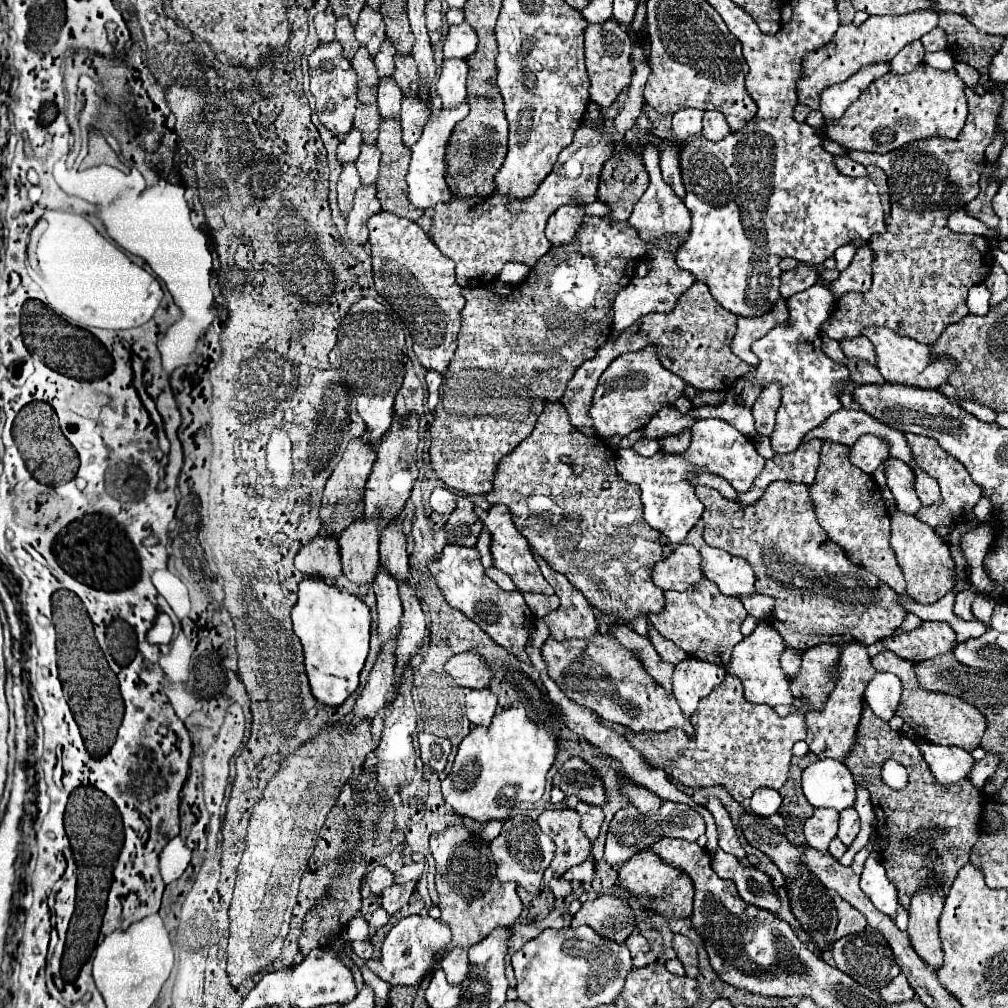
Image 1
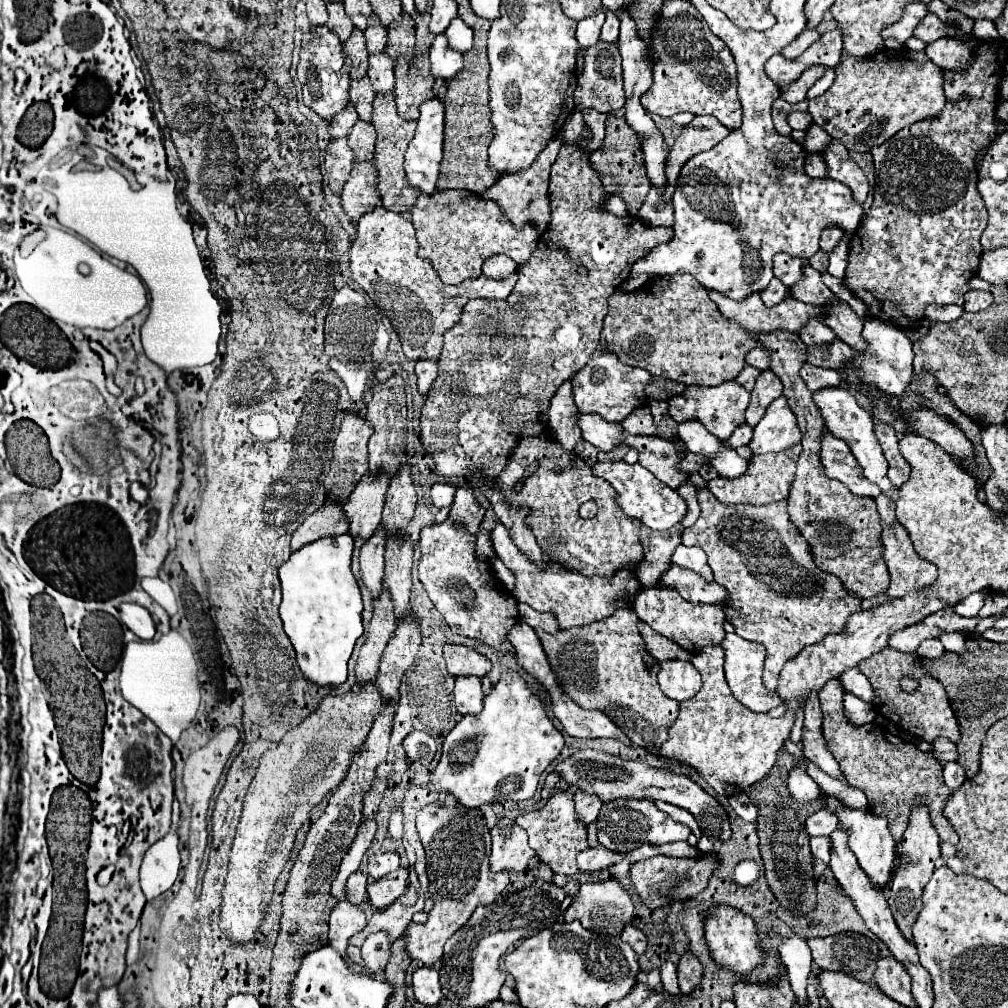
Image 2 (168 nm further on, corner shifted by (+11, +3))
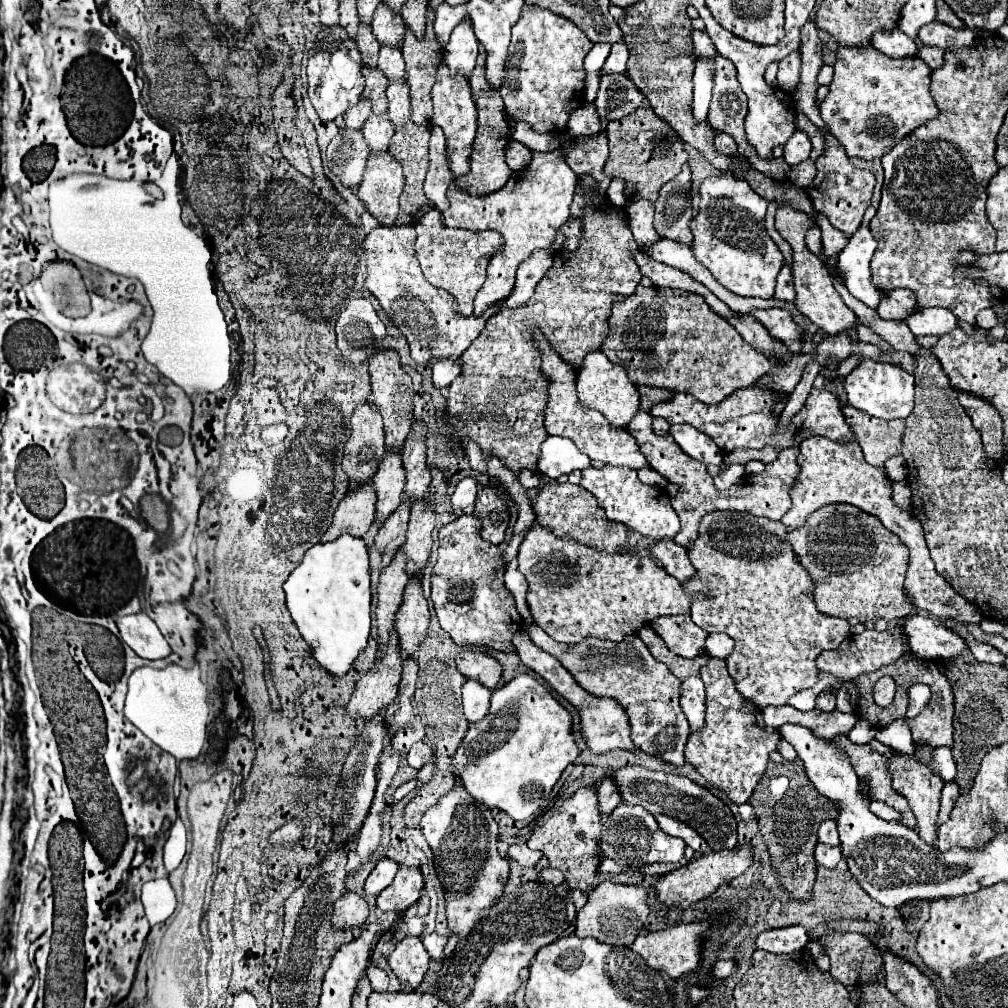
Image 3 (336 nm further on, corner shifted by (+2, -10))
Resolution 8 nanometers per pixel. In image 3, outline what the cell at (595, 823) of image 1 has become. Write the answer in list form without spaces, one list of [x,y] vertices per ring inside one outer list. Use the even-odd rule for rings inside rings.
[[[612,776],[602,778],[600,786],[598,786],[598,806],[600,806],[600,814],[608,816],[608,812],[612,812],[618,804],[622,802],[622,796],[614,784]]]

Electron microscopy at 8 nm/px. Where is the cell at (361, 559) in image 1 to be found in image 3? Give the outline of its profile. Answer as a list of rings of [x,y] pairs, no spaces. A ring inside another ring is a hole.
[[[396,448],[386,450],[386,456],[382,458],[378,466],[380,468],[372,480],[378,494],[376,518],[386,520],[386,516],[390,516],[400,504],[404,484],[406,484],[406,472],[402,468],[402,456]]]

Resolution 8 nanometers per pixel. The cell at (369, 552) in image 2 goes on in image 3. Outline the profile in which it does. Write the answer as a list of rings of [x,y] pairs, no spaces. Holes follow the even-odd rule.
[[[402,498],[400,506],[394,510],[394,514],[390,514],[378,534],[376,534],[376,546],[382,550],[382,554],[386,554],[386,558],[394,556],[394,552],[400,548],[400,544],[404,544],[404,534],[408,528],[408,518],[410,518],[410,498]]]

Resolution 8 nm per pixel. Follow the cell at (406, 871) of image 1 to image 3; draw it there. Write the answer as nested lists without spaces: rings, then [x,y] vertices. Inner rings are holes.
[[[380,858],[378,864],[374,866],[374,870],[370,872],[366,884],[364,884],[364,894],[368,896],[378,896],[378,892],[382,892],[386,886],[392,884],[394,876],[396,876],[398,864],[390,858]]]

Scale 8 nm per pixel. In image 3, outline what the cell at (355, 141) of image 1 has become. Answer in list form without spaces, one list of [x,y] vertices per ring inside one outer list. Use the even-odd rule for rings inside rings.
[[[362,98],[354,108],[350,108],[350,112],[344,114],[344,122],[346,128],[362,128],[362,124],[366,122],[366,118],[370,116],[370,102],[366,98]]]

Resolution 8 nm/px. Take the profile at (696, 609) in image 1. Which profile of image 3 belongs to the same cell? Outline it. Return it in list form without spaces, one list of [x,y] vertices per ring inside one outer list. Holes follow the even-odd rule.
[[[688,614],[658,616],[650,622],[650,626],[678,656],[694,658],[704,650],[708,634],[702,628],[698,628]]]

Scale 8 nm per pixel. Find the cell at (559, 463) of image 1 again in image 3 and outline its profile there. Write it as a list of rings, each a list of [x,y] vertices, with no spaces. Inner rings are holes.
[[[552,480],[550,484],[546,484],[542,490],[538,490],[538,496],[532,502],[532,508],[540,526],[554,530],[556,536],[572,536],[578,542],[588,544],[596,550],[622,552],[624,550],[622,544],[626,544],[628,540],[628,528],[624,524],[610,522],[602,512],[602,508],[598,506],[598,500],[590,492],[570,482],[558,484],[556,480]]]

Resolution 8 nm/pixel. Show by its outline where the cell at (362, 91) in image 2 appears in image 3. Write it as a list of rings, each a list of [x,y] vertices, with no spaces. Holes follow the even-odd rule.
[[[362,66],[362,72],[364,72],[364,80],[366,80],[366,88],[364,88],[362,96],[366,100],[370,100],[372,112],[376,112],[376,114],[386,112],[386,108],[388,108],[388,100],[386,100],[386,94],[384,94],[384,90],[388,86],[386,76],[382,76],[380,70],[366,68],[366,66]]]

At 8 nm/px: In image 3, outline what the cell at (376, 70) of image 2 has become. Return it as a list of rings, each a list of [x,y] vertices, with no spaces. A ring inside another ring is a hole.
[[[382,46],[380,48],[380,58],[378,58],[378,68],[386,74],[386,78],[390,80],[402,80],[406,70],[404,70],[404,58],[402,58],[402,50],[400,46]]]

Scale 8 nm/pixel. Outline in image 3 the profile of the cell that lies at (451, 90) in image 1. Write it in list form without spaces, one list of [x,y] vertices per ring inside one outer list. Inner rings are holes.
[[[470,18],[462,20],[454,30],[450,42],[444,46],[444,60],[452,74],[470,76],[478,56],[478,40],[474,36]]]

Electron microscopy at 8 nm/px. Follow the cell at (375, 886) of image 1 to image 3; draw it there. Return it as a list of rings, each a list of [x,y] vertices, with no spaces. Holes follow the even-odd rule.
[[[346,892],[334,904],[330,924],[334,930],[352,930],[360,928],[368,918],[368,902],[354,892]]]

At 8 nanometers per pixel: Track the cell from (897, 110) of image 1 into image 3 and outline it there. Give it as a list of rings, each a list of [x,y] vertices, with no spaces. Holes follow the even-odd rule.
[[[838,44],[830,92],[820,104],[822,120],[850,158],[882,158],[898,140],[938,114],[930,96],[930,74],[932,70],[918,56],[890,58],[872,44],[870,48]]]

